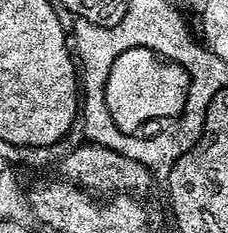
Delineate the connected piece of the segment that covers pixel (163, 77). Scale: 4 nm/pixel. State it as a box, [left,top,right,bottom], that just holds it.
[106,48,184,135]

